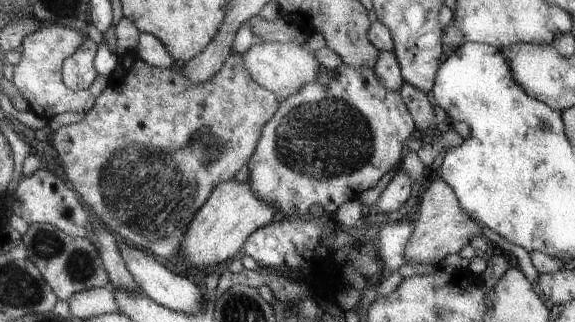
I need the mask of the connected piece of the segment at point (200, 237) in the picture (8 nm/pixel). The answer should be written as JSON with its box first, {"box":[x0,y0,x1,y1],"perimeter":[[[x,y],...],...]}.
{"box":[177,178,276,269],"perimeter":[[[232,178],[229,182],[221,183],[212,192],[212,197],[194,215],[189,231],[186,231],[182,241],[182,250],[177,260],[196,269],[228,263],[242,249],[254,230],[260,230],[261,227],[268,225],[276,212],[272,205],[258,199],[257,192],[248,182],[238,183]]]}

